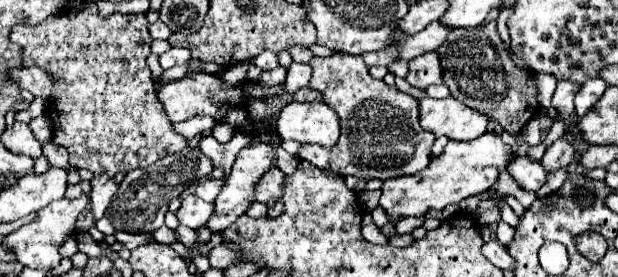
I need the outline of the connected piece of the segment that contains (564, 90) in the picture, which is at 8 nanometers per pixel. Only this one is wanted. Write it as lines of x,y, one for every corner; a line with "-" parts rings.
559,81
559,83
557,83
557,89
555,89
555,93
553,93
551,105
559,111
559,115
571,115
571,113
573,113
575,89
579,89
579,85
575,85
575,83
571,83
571,81

